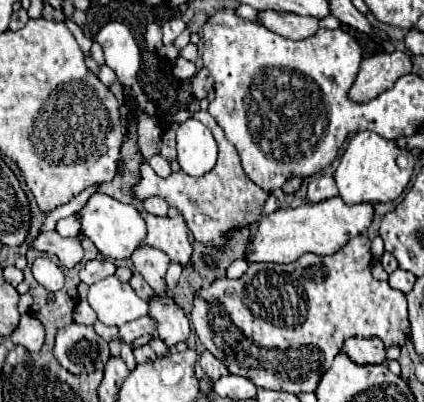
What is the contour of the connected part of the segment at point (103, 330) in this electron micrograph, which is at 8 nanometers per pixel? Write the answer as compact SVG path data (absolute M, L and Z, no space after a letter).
M96 321L92 327L94 327L94 331L96 331L102 339L106 339L106 341L110 341L110 339L116 339L116 337L118 337L118 329L116 329L116 327L108 327L108 325L100 323L100 321Z

